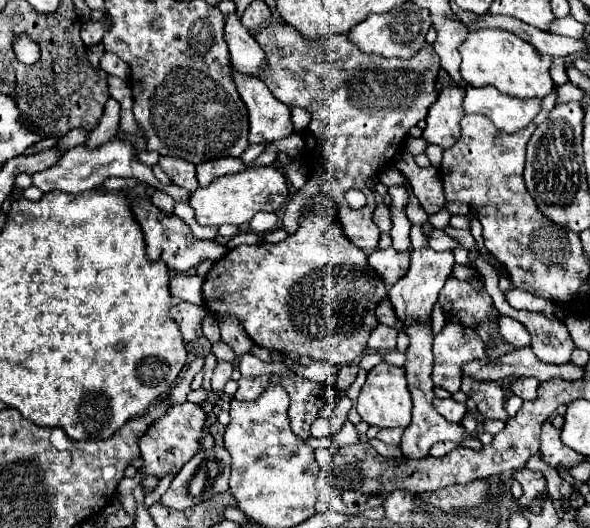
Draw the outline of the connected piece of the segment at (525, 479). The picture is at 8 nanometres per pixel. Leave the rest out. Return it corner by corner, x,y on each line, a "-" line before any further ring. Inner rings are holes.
521,468
513,474
515,480
521,482
523,486
523,494
519,498
519,504
521,506
531,506
539,496
543,496
545,500
549,498
549,492
547,492
547,480
541,472
535,472
535,470
529,470
529,468

